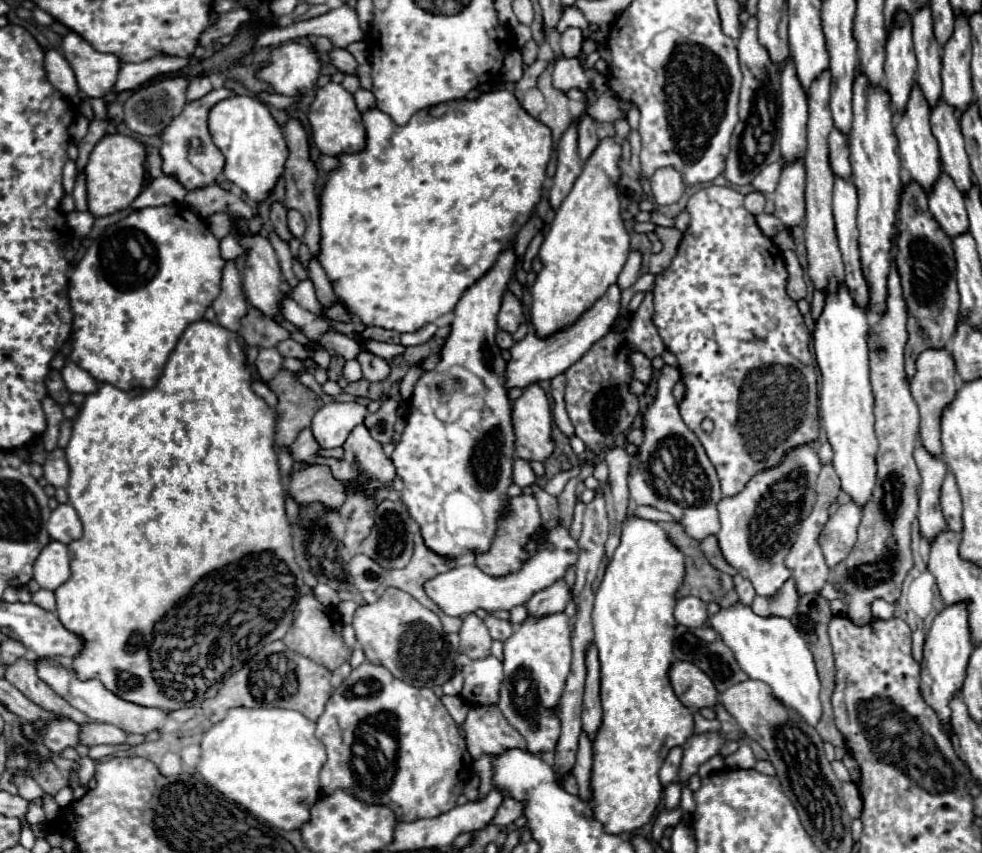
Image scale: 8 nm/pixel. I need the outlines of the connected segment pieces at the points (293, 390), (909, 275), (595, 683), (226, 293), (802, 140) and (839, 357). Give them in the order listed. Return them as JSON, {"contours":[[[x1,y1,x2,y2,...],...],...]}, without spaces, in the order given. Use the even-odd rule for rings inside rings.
{"contours":[[[282,369,272,383,268,383,270,389,276,391,278,395,278,429,276,429,276,445,278,447,290,447,298,433,304,427,310,427,312,417,320,409,322,401,320,397,302,385,296,377,296,373]],[[914,179,902,185,898,209,898,239,894,245,894,253,896,269,902,279,904,301,908,307,908,343,904,349,904,371,906,379,912,379,916,373,916,357,926,347,944,347,956,331,960,313,952,239,942,231,940,223,930,213,926,189]],[[592,645,590,655,586,657,586,691,584,691,584,711,582,711,582,723,584,731,594,741,600,725,602,725,602,703,600,703,600,663,598,663,598,651]],[[228,261,222,269,222,289,218,299,214,301,216,321,232,331,240,331,240,321,246,317,248,303,242,291,242,275,236,267,236,261],[232,311,232,313,230,313]],[[792,57,784,61,782,67,782,159,792,161,804,155,806,149,806,121,808,121,808,103,806,91,796,75,796,65]],[[838,283,836,291,824,297,824,309,814,327,814,351,822,373,820,387,820,419,828,441,834,449,834,469,846,491,858,505,864,505,876,483,876,451,874,435,874,391,870,385,868,365,868,321,864,309,854,301,846,283]]]}

